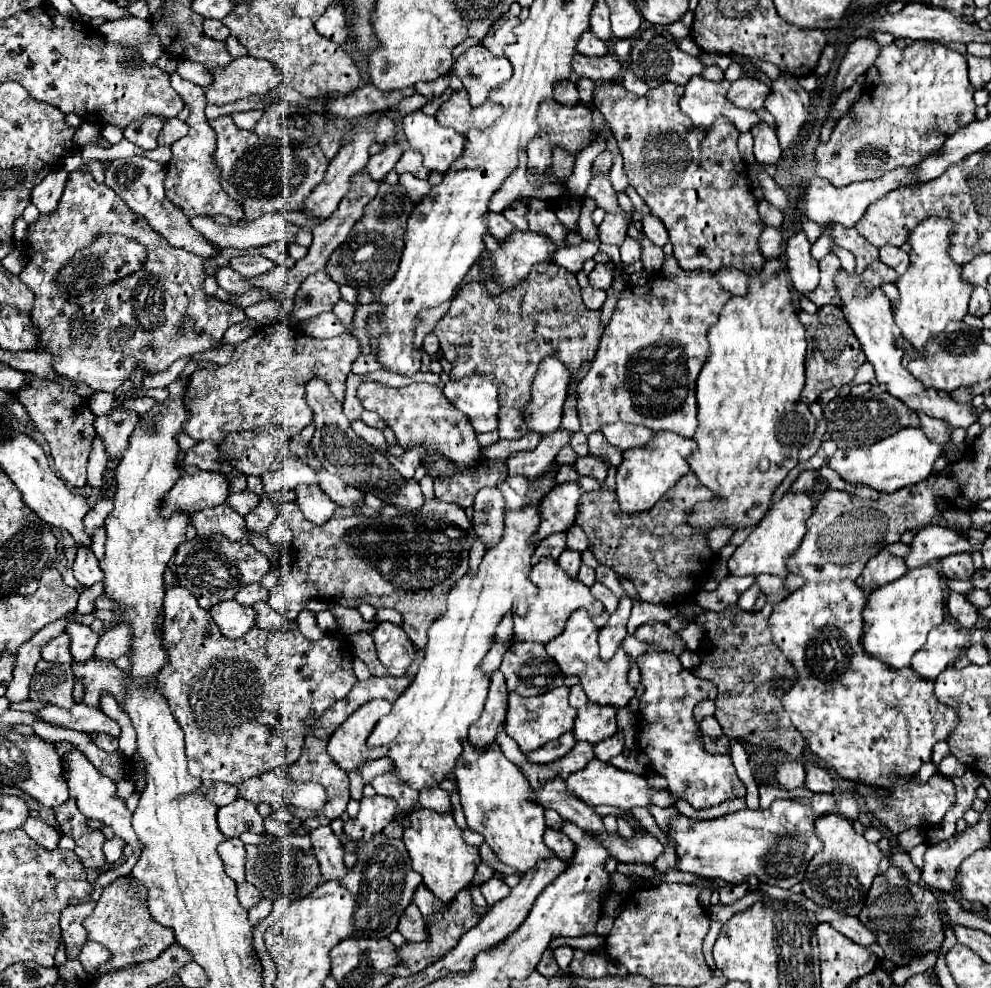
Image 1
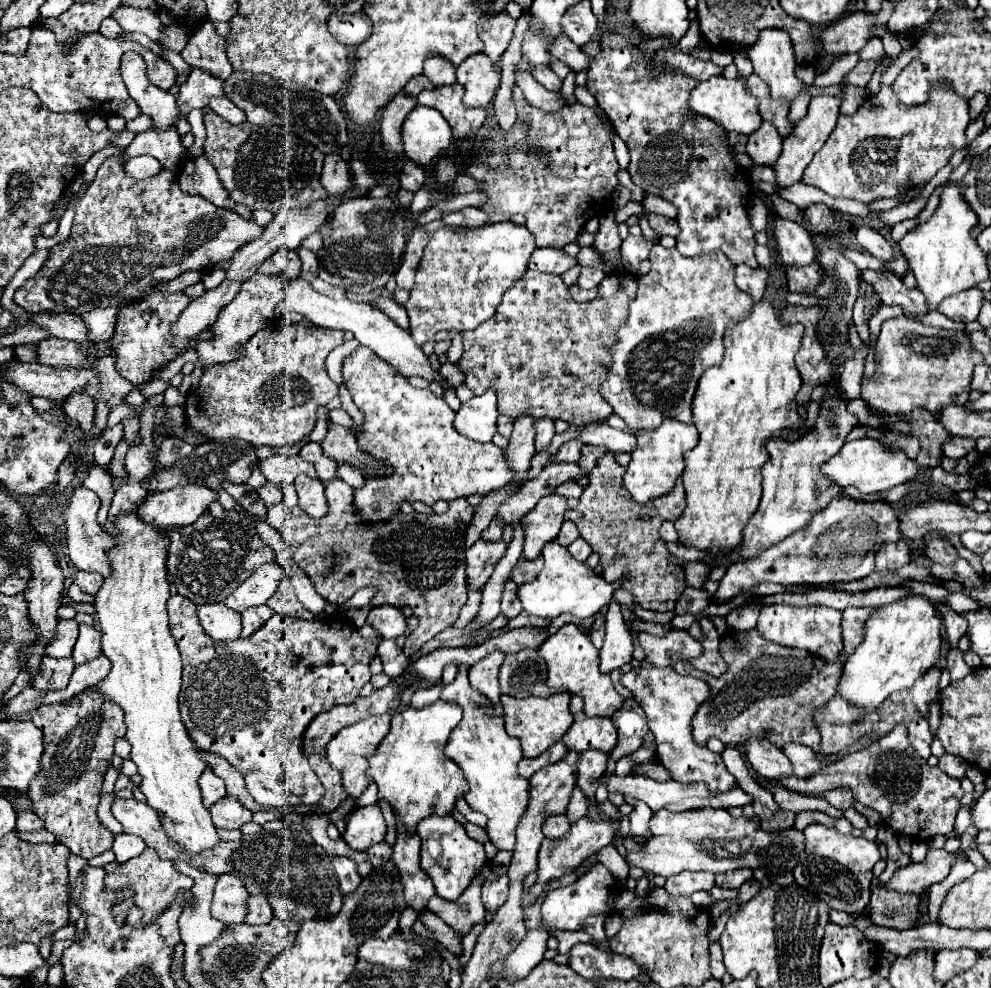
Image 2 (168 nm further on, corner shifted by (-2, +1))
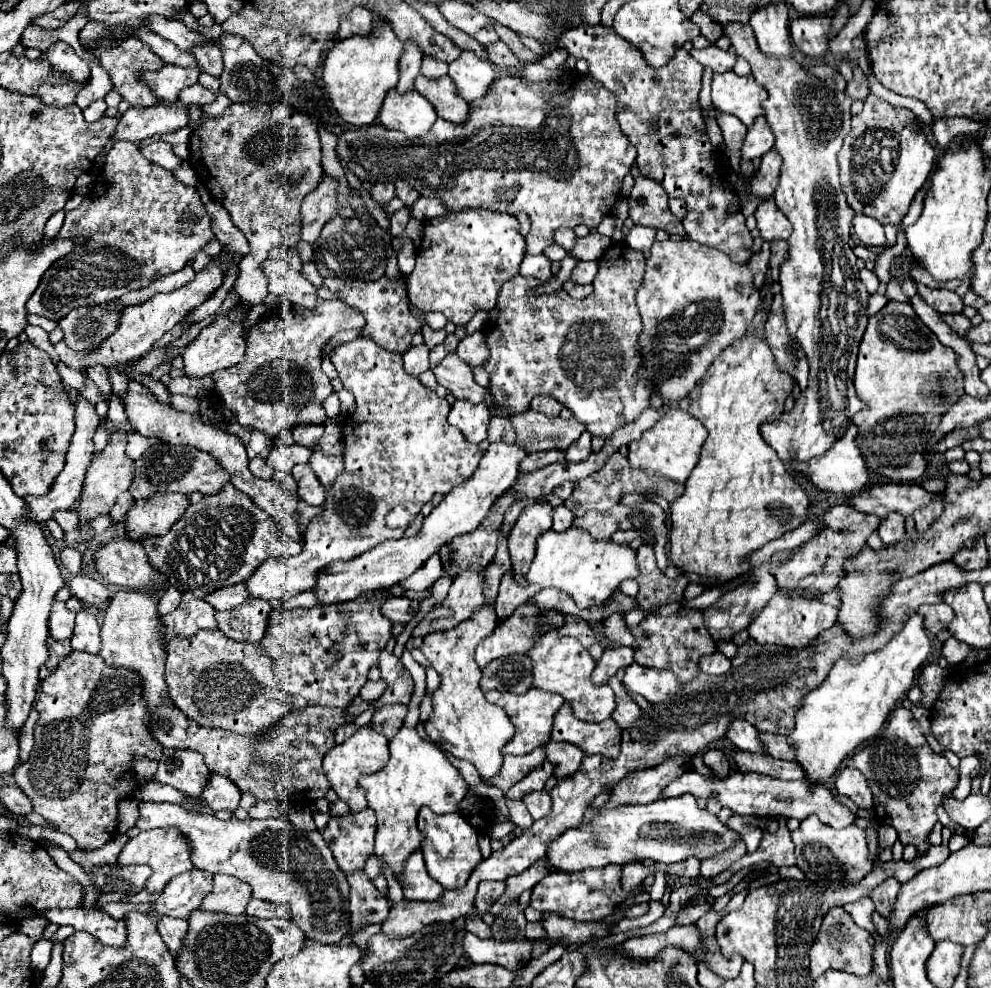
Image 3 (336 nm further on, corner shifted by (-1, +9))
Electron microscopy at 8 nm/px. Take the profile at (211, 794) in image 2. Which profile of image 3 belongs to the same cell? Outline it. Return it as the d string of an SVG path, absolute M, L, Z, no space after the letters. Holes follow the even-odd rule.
M163 749L163 755L159 759L159 769L153 775L153 781L171 785L189 797L201 797L209 779L211 779L211 771L203 763L203 755L187 749Z

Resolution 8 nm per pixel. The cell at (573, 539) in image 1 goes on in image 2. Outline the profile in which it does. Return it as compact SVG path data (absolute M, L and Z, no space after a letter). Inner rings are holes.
M564 521L564 523L562 523L562 529L560 529L558 537L556 537L556 543L568 547L568 545L570 545L572 541L576 541L576 539L578 539L578 529L576 529L576 525L574 525L572 521Z

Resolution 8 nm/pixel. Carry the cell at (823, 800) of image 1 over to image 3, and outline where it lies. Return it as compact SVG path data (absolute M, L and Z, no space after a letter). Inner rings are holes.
M845 767L845 769L837 775L835 789L837 789L839 795L847 795L849 799L853 799L859 809L871 811L871 807L873 807L873 795L871 795L871 791L869 791L867 781L863 779L863 775L861 775L857 769Z

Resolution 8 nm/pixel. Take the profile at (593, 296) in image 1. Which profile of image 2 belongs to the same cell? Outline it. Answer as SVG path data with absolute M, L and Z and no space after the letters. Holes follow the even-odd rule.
M572 285L570 295L576 299L576 302L588 302L594 299L594 289L580 289L578 285Z

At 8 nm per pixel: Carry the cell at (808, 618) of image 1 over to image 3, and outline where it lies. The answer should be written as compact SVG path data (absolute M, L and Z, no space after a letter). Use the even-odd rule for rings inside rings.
M773 595L767 605L757 613L757 617L747 627L751 639L757 643L775 643L785 647L807 647L811 639L815 639L819 633L829 629L837 621L837 607L823 605L813 599L805 597L787 597L787 595Z

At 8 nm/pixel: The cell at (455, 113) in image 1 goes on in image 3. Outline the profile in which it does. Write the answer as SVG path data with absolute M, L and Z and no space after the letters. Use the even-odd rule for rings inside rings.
M417 75L415 89L427 97L427 101L433 103L439 117L443 117L449 123L465 123L469 115L469 103L465 99L459 99L455 91L453 79L449 75L439 79L427 79L423 75Z

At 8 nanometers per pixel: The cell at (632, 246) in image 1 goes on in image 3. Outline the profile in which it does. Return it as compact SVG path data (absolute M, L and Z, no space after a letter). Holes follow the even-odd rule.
M635 225L633 229L629 229L629 233L625 235L625 243L641 253L649 253L651 245L655 243L655 229L653 227L641 227Z

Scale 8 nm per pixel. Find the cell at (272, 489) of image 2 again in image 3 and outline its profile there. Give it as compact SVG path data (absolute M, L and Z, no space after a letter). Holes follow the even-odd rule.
M259 457L249 461L249 469L251 469L253 475L257 475L257 477L261 477L265 481L271 481L273 479L273 469L263 459L259 459Z

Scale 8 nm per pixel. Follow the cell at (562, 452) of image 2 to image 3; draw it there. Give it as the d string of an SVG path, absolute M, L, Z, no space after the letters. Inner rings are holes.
M550 450L550 451L539 451L532 454L528 454L523 461L521 461L521 471L535 471L548 464L559 463L565 461L565 451L561 450Z

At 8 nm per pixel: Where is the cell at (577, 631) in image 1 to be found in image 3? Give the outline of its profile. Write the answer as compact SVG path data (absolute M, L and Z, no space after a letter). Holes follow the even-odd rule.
M549 631L535 643L529 655L533 659L533 683L537 689L563 695L565 701L571 703L577 719L603 721L611 717L615 711L615 693L607 683L603 683L603 687L595 687L595 683L591 683L595 661L575 637L563 637L557 631Z

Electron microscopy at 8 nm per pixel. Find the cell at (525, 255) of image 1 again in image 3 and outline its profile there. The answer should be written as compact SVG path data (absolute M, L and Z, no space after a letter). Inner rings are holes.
M451 211L443 217L425 221L423 243L417 253L417 265L407 277L407 297L423 313L441 311L457 327L467 325L475 313L495 309L497 293L505 281L519 273L525 257L525 237L519 233L519 221L509 213L491 211Z

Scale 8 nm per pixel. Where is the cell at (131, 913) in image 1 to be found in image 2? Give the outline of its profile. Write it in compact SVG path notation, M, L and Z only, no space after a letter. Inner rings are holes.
M146 847L144 853L138 855L136 859L130 859L130 861L122 863L114 873L106 875L104 883L106 883L108 891L116 891L116 889L122 889L122 887L134 889L136 907L140 907L144 911L146 921L152 921L158 913L162 913L172 903L172 899L176 897L176 893L180 889L190 889L194 885L190 877L186 877L186 875L182 875L174 869L172 861L160 859L152 847Z

